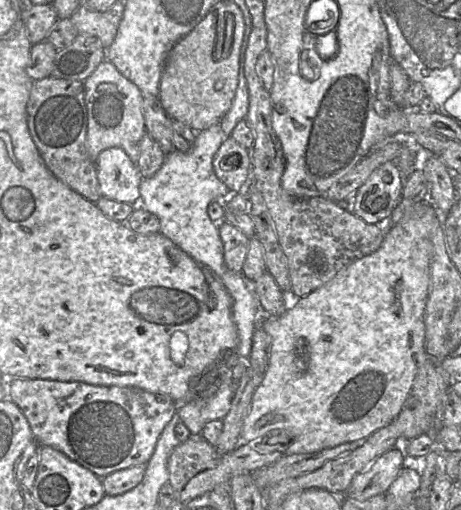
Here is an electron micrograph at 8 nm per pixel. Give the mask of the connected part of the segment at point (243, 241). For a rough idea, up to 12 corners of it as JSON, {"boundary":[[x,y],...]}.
{"boundary":[[226,221],[217,224],[225,265],[242,272],[249,238]]}

